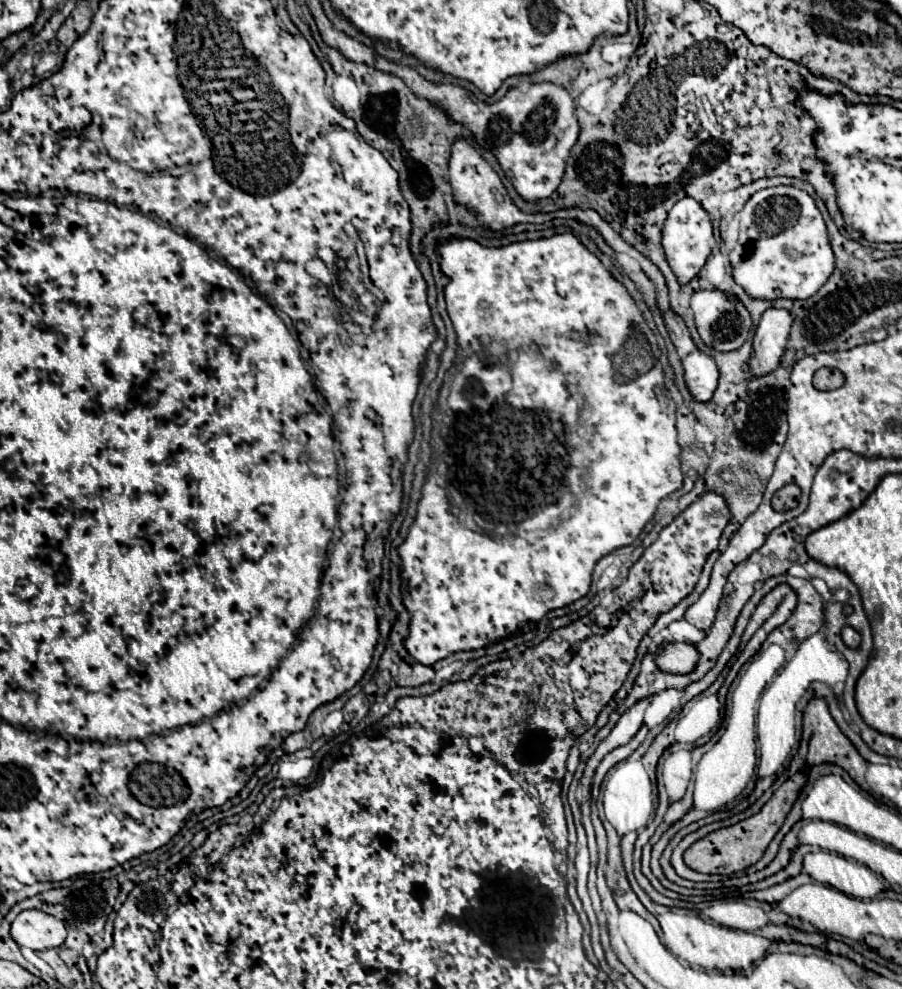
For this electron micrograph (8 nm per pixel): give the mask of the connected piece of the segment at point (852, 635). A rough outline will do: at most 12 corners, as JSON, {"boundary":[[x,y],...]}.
{"boundary":[[845,627],[841,637],[849,649],[857,649],[861,635]]}

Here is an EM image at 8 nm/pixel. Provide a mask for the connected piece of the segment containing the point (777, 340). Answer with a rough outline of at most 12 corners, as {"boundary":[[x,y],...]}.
{"boundary":[[771,307],[753,341],[753,359],[765,373],[779,365],[793,315]]}

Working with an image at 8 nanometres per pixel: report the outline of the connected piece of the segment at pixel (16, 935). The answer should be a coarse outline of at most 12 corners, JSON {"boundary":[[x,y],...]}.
{"boundary":[[39,909],[21,911],[11,937],[23,947],[59,947],[63,921]]}

